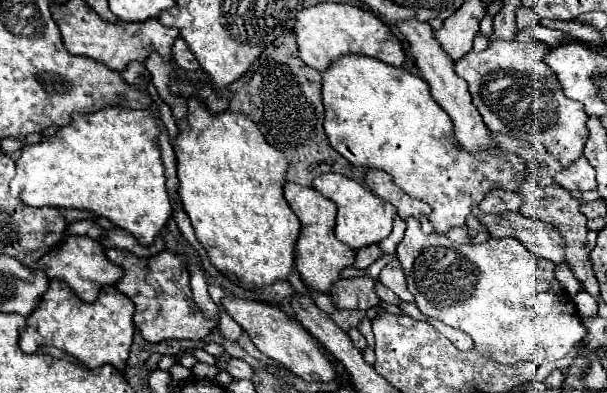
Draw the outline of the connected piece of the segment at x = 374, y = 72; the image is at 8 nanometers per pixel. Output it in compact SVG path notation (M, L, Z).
M344 54L336 58L322 72L322 104L324 104L324 132L330 140L330 146L344 156L354 166L378 168L390 174L396 184L410 196L422 198L432 206L430 224L440 234L464 224L470 208L480 204L480 200L496 188L518 192L526 180L526 164L516 154L504 152L504 156L468 156L456 144L452 132L452 120L448 114L432 100L428 92L428 82L410 74L404 68L390 66L378 58L362 54Z

